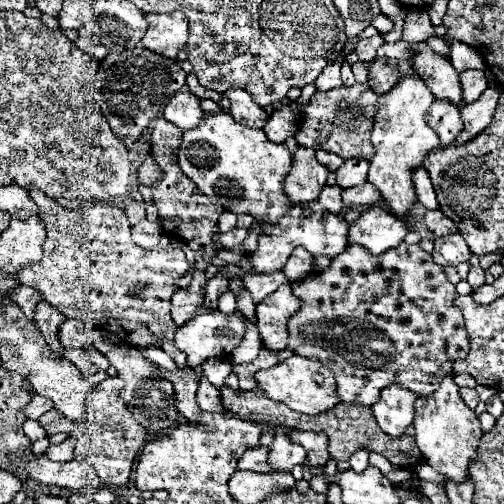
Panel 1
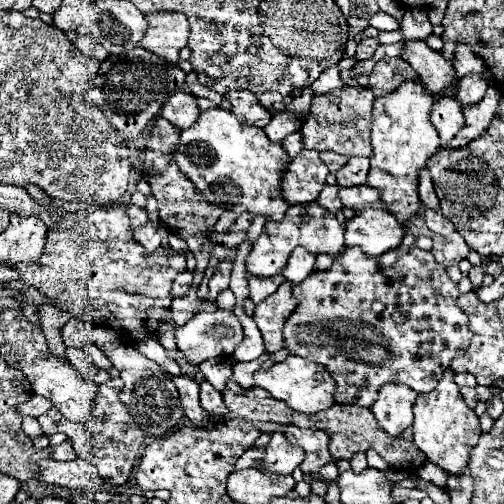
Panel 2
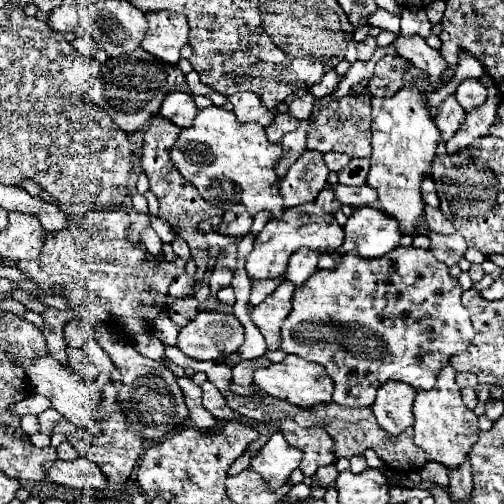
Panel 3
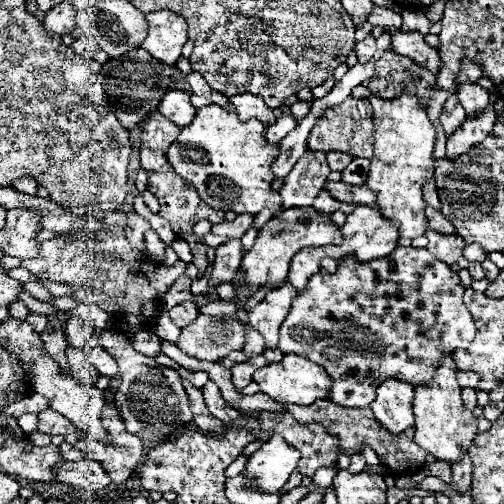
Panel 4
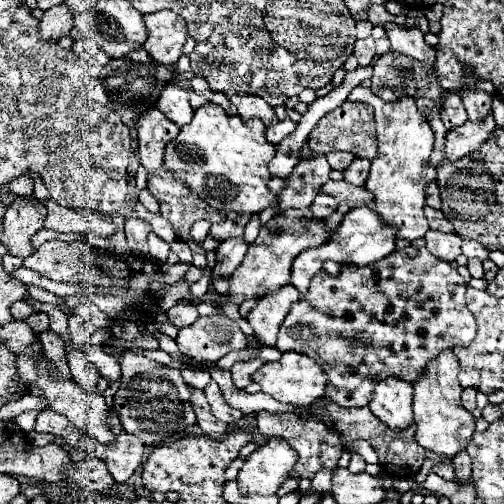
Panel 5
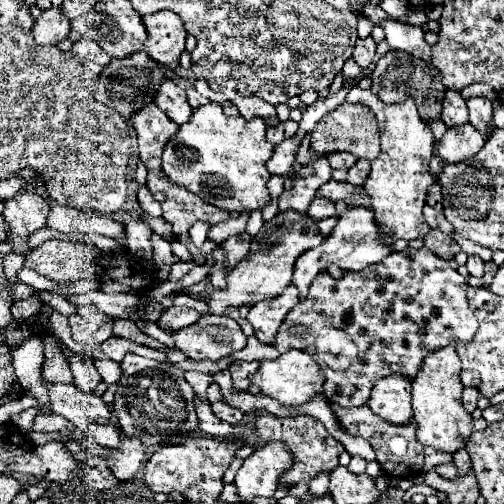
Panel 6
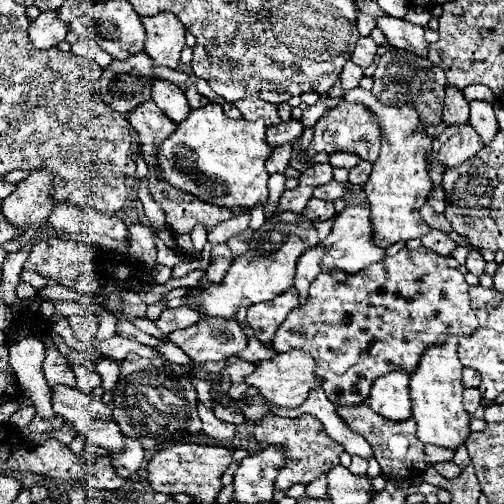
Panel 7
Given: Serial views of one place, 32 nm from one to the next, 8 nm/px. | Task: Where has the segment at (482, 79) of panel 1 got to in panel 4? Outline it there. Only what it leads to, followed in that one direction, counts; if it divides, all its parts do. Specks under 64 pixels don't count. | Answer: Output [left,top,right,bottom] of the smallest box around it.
[458,84,488,116]

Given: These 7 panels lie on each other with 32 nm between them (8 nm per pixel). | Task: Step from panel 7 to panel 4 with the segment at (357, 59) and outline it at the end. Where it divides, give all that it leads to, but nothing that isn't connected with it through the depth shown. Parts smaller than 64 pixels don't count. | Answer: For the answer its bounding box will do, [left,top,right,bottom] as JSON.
[356,36,376,62]

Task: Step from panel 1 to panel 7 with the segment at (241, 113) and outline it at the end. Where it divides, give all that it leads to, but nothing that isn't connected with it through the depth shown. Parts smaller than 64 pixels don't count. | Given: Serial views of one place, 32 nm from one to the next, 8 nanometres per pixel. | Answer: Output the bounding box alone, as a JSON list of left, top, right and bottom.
[234,96,280,126]

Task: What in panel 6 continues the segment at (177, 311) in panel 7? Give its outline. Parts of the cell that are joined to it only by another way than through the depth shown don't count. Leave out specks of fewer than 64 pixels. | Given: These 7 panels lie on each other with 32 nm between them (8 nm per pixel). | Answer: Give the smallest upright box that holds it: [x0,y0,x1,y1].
[160,306,200,330]

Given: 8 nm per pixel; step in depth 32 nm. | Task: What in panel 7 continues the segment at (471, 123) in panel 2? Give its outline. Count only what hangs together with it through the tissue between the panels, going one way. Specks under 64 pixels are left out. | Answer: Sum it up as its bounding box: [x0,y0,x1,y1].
[430,124,484,168]

